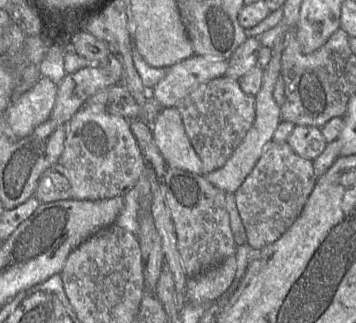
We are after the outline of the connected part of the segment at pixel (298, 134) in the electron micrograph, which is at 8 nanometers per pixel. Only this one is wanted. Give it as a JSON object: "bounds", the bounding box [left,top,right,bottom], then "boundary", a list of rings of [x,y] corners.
{"bounds":[287,125,327,161],"boundary":[[[296,125],[287,142],[296,154],[312,161],[324,151],[327,145],[321,128],[304,125]]]}

